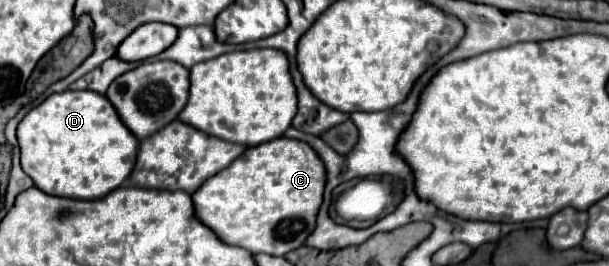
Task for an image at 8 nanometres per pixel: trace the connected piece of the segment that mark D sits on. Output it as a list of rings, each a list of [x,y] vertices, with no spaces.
[[[72,90],[52,94],[38,108],[30,110],[18,126],[18,142],[20,142],[20,162],[24,166],[24,172],[34,180],[36,188],[52,196],[78,198],[78,200],[98,200],[104,198],[110,190],[122,186],[122,182],[130,176],[136,164],[140,144],[136,136],[120,120],[116,108],[104,94],[72,92]]]

